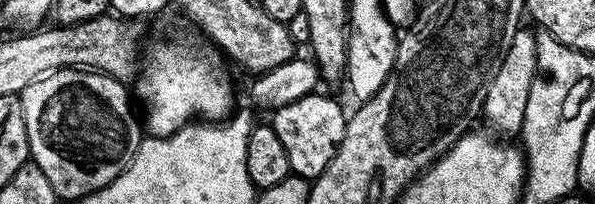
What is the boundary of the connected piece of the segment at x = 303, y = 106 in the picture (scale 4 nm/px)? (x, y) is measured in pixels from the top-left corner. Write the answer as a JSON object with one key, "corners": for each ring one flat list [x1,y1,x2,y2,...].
{"corners":[[313,93,300,97,283,107,275,110,272,117,272,126,276,137,288,152,288,161,293,174,304,179,315,180,336,157,336,149,340,141,344,141,344,129,348,118,347,112,342,112,342,107,334,99,329,99,321,93]]}

